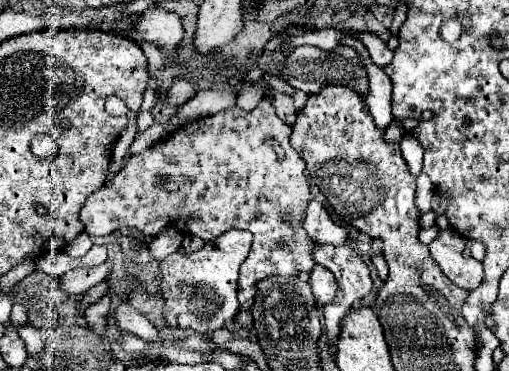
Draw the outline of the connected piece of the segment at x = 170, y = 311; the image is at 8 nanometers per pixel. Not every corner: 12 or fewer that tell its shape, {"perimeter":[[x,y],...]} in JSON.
{"perimeter":[[253,236],[161,262],[165,320],[211,334],[239,308]]}

